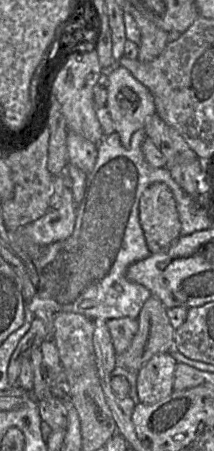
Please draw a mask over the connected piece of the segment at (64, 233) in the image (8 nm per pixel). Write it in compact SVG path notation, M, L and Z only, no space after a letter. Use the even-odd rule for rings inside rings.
M67 188L63 192L58 207L50 208L41 218L23 226L23 232L41 246L64 240L74 230L76 212L77 205L74 202L71 188Z

